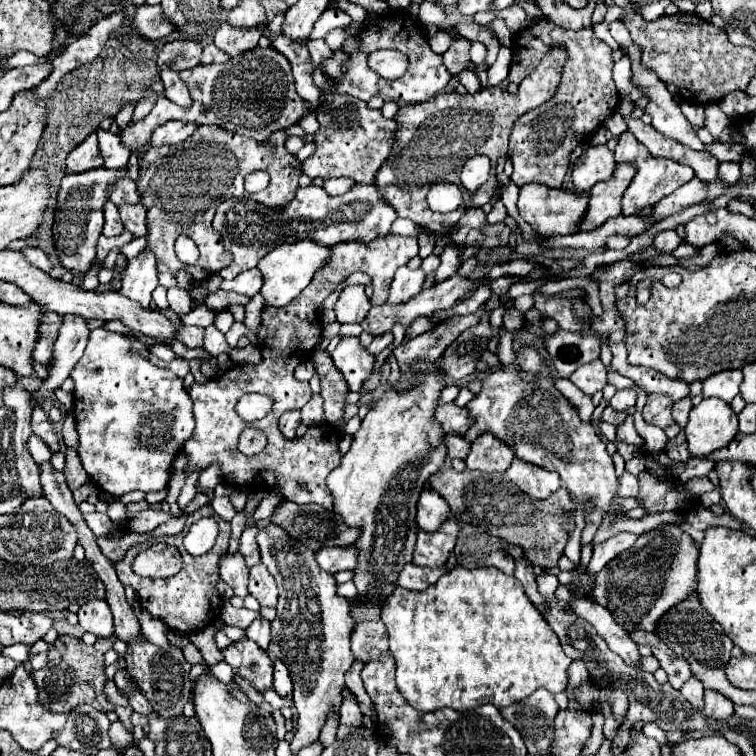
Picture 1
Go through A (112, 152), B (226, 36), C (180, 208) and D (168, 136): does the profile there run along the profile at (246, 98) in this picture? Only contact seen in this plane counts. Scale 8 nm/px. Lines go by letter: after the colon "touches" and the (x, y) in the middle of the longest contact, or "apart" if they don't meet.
A: touches (122, 143)
B: touches (244, 51)
C: touches (240, 133)
D: touches (171, 120)

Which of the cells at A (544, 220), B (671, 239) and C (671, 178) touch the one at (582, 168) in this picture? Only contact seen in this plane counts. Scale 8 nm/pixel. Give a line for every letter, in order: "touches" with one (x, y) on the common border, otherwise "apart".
A: touches (580, 191)
B: apart
C: touches (614, 158)

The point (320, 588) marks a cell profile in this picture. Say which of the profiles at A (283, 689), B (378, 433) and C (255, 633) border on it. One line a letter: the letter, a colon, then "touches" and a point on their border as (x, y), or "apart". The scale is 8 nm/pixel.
A: touches (289, 674)
B: touches (350, 613)
C: touches (271, 636)

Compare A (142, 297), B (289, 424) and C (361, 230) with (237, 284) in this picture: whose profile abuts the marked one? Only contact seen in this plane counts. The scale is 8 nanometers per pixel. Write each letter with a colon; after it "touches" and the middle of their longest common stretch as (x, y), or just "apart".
A: apart
B: apart
C: touches (240, 273)

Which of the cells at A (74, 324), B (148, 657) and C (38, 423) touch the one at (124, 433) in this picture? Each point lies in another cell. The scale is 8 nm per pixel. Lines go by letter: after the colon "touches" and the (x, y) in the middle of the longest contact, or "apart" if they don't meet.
A: touches (82, 354)
B: apart
C: apart

